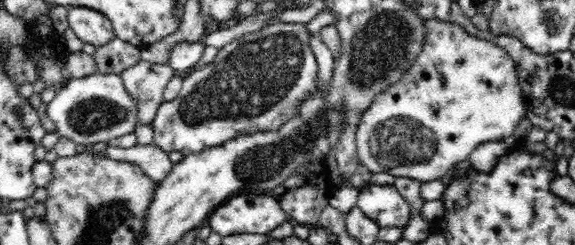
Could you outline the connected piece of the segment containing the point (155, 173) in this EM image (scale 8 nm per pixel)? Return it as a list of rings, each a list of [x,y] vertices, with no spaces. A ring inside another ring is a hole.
[[[114,143],[103,151],[103,154],[115,160],[129,160],[137,163],[142,171],[151,180],[161,182],[174,165],[168,157],[168,153],[155,144],[139,145],[125,149],[117,147]]]

